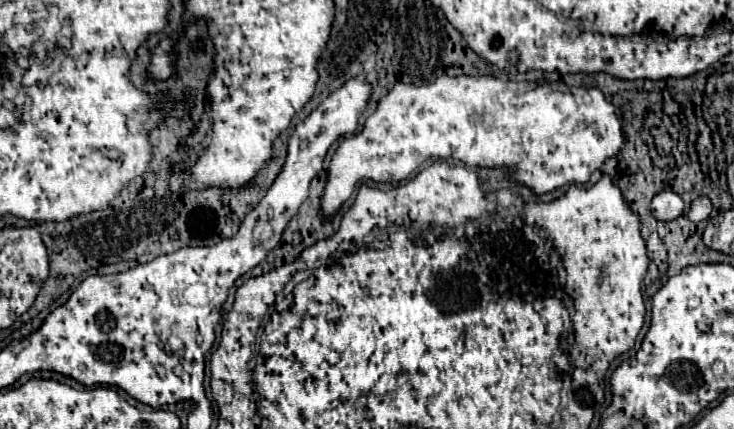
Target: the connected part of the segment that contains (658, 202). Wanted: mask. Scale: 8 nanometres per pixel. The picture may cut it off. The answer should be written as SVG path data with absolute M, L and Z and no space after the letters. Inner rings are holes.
M675 191L657 193L651 201L651 213L659 221L673 221L683 211L683 199Z

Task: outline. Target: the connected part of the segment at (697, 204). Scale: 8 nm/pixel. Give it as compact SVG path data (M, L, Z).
M697 197L693 203L691 203L691 211L689 211L689 219L691 221L705 221L709 215L711 215L711 211L713 211L713 205L711 205L711 201L707 199L707 197Z

